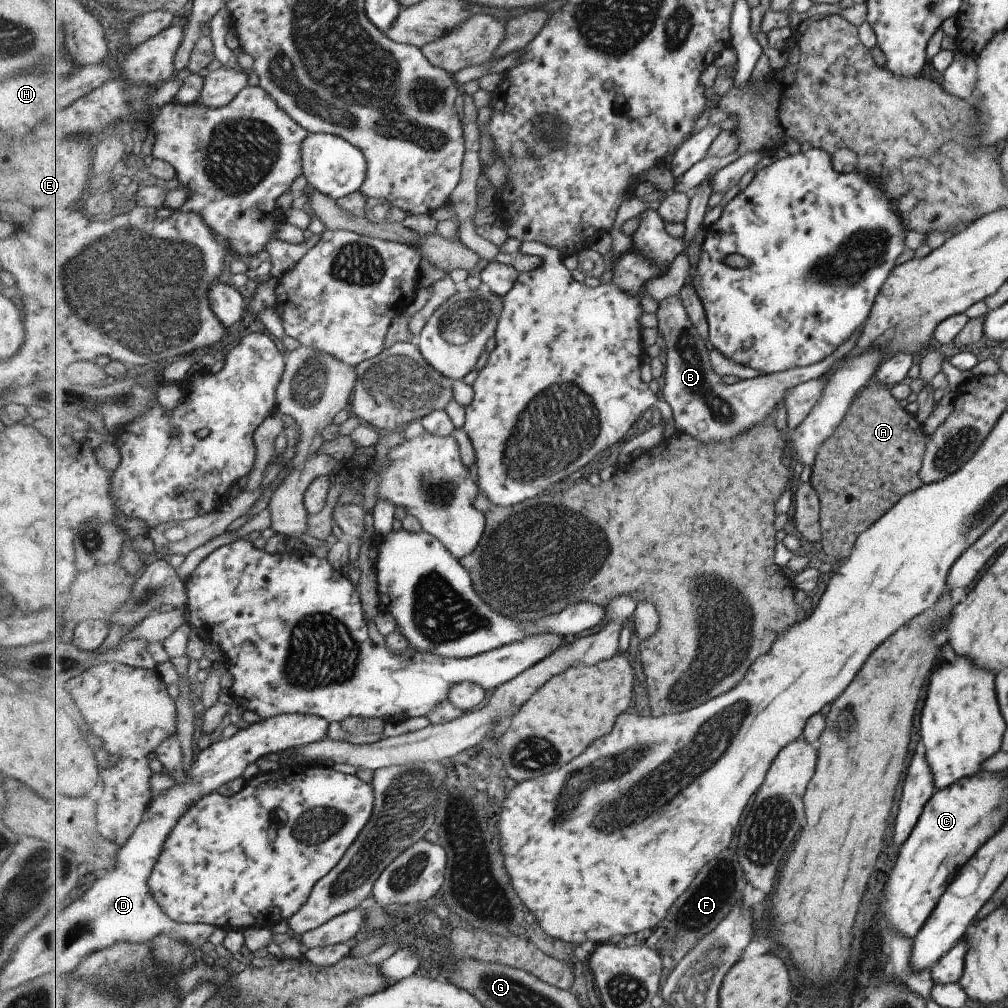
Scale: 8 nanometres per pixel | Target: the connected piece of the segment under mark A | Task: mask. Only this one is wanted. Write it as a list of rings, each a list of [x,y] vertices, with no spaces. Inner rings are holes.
[[[871,380],[857,395],[856,402],[845,416],[844,423],[832,436],[832,441],[820,452],[815,469],[807,474],[820,494],[820,552],[824,558],[836,560],[852,555],[854,543],[866,530],[905,494],[914,492],[923,485],[918,476],[927,445],[923,424],[918,422],[915,415],[902,408],[900,401],[891,392],[891,387]]]

